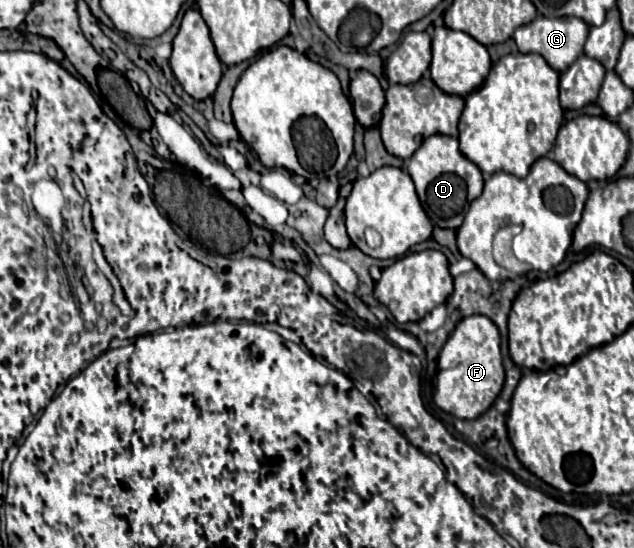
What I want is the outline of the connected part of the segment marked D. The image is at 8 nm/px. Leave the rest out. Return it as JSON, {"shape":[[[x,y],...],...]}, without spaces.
{"shape":[[[440,133],[430,135],[422,141],[422,145],[410,157],[406,171],[410,173],[420,203],[430,215],[432,223],[444,229],[458,229],[462,225],[468,205],[482,193],[484,185],[482,171],[466,155],[462,155],[462,151],[458,149],[458,139]]]}

